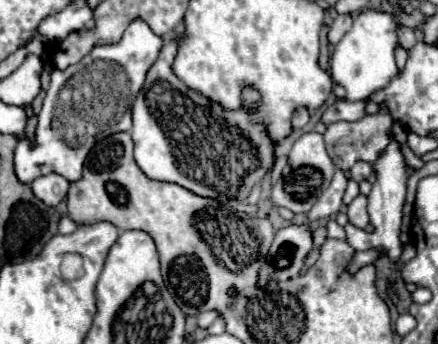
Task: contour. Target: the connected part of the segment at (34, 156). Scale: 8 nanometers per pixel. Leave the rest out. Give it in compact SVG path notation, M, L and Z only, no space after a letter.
M136 19L128 25L118 45L94 47L78 67L54 71L38 115L34 143L18 143L16 147L16 177L26 185L48 173L58 173L70 183L78 181L86 155L100 137L132 129L132 101L138 95L148 69L158 59L156 53L160 53L162 43L164 41L154 35L144 21Z

